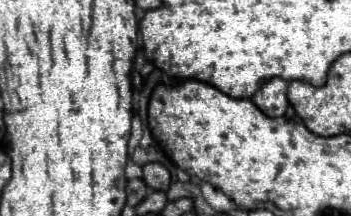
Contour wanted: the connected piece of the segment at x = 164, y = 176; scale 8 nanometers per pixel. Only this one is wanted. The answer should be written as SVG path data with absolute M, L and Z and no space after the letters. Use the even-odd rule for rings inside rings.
M147 163L143 167L143 181L155 191L167 191L171 185L171 175L163 165Z

